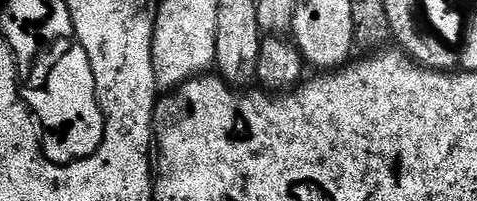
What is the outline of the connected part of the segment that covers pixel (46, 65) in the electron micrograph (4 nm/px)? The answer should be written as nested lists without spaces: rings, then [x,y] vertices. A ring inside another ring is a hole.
[[[74,36],[72,39],[61,39],[59,47],[43,49],[43,41],[35,41],[41,47],[41,67],[20,67],[25,71],[22,80],[25,84],[21,92],[23,101],[30,109],[32,117],[44,116],[43,109],[87,109],[96,106],[100,100],[100,86],[97,71],[93,63],[89,63],[89,55],[85,47]]]

